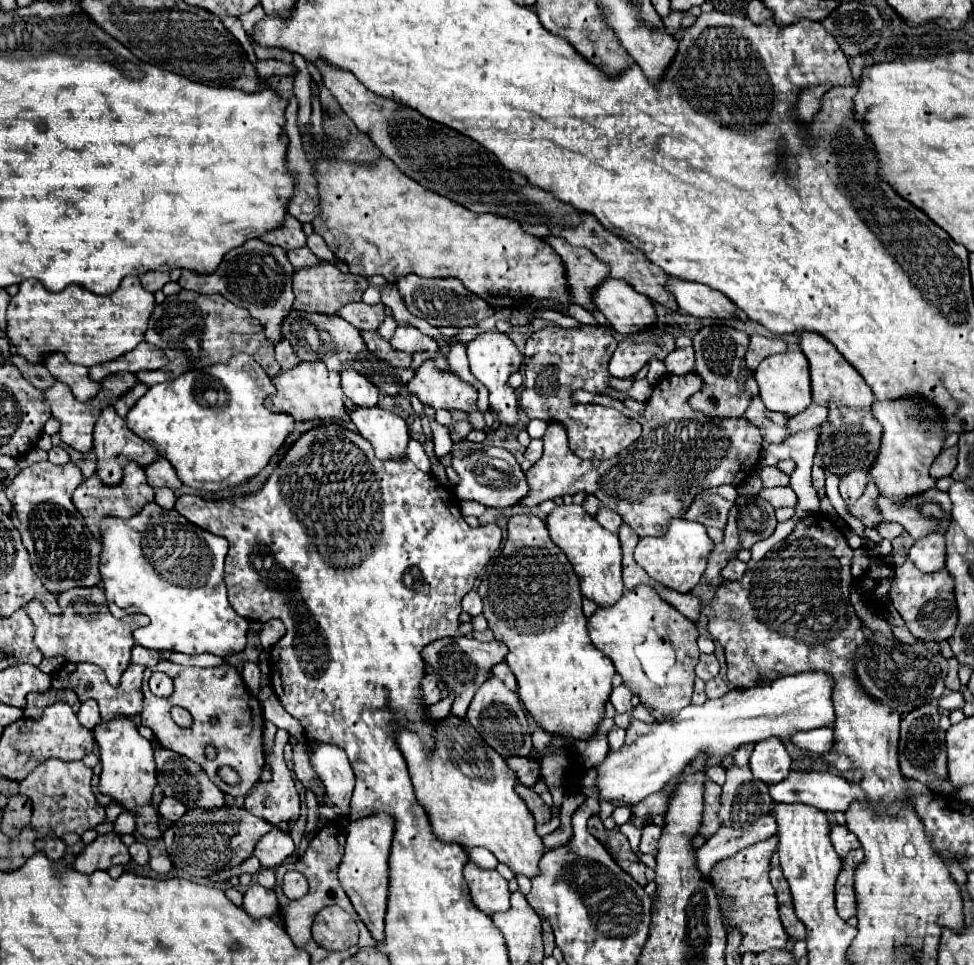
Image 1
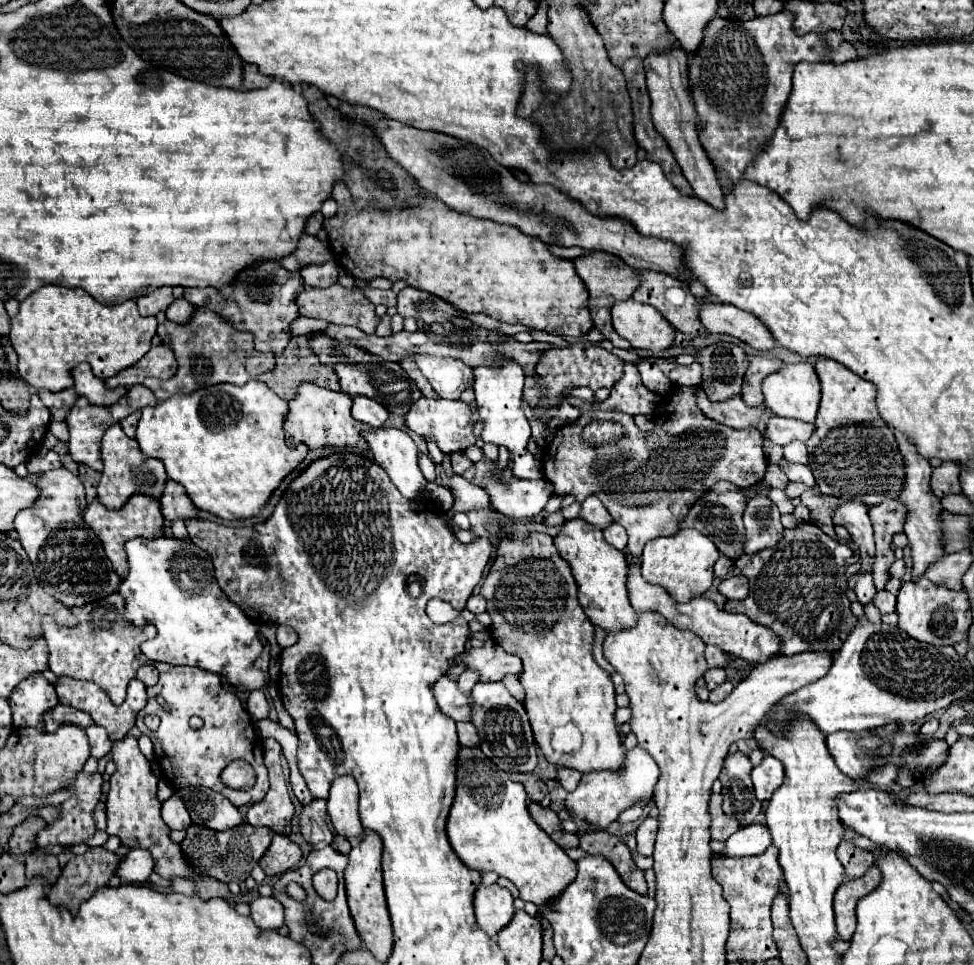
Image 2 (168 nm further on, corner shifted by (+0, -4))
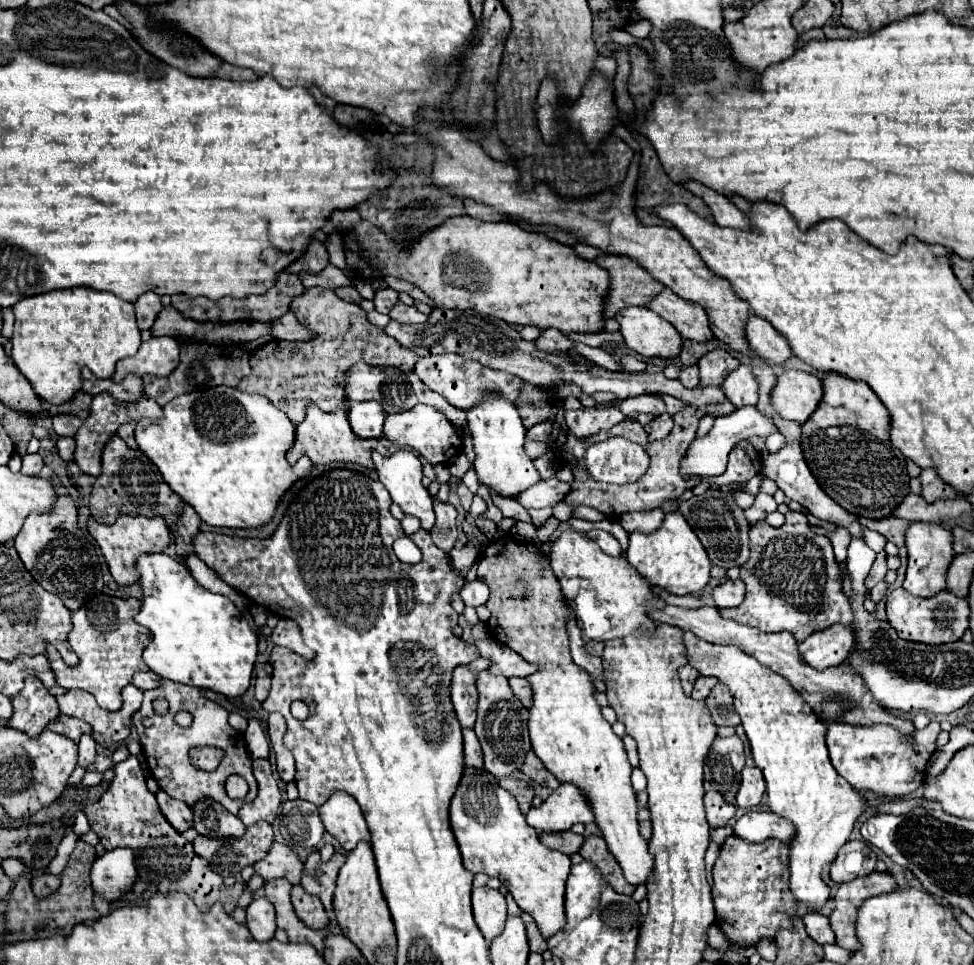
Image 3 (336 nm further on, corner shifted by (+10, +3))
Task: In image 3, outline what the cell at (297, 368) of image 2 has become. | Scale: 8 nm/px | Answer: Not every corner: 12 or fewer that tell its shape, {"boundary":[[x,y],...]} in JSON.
{"boundary":[[332,290],[290,310],[316,334],[250,352],[236,386],[294,424],[306,404],[348,412],[356,362],[412,372],[418,354]]}

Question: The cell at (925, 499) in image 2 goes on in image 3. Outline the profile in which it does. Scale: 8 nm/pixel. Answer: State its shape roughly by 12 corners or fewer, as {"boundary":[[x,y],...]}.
{"boundary":[[932,522],[906,532],[904,590],[948,590],[952,532]]}

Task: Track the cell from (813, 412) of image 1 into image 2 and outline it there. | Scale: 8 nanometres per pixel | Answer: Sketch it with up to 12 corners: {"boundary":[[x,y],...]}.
{"boundary":[[770,417],[766,437],[778,445],[806,441],[814,423]]}

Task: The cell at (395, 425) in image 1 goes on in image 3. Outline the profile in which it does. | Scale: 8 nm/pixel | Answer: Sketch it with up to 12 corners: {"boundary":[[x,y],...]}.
{"boundary":[[412,450],[372,454],[378,480],[430,532],[432,496]]}

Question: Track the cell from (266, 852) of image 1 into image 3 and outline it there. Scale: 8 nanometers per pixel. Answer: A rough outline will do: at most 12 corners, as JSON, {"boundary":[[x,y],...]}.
{"boundary":[[276,842],[254,870],[266,882],[300,882],[304,862]]}

